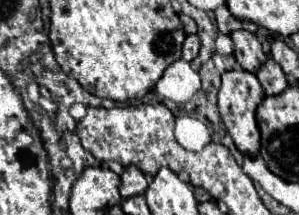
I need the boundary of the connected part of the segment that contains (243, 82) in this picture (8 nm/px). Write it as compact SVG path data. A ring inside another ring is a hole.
M232 69L222 75L222 87L218 91L220 117L242 155L252 157L252 155L258 155L258 151L260 151L260 129L256 123L256 107L262 103L262 99L264 99L264 89L254 73L248 73L242 69Z

